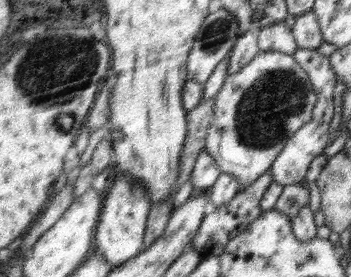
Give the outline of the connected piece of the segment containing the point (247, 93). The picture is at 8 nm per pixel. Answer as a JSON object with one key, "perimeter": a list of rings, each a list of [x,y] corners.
{"perimeter":[[[277,50],[259,52],[238,74],[229,75],[213,98],[214,113],[205,137],[205,151],[214,157],[222,172],[237,178],[240,190],[245,190],[269,172],[274,160],[286,149],[286,143],[311,120],[316,101],[309,76],[299,67],[294,55]]]}

